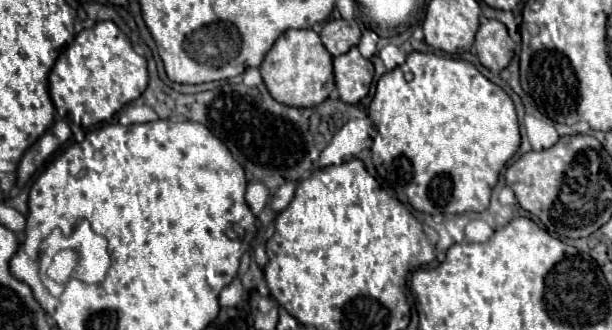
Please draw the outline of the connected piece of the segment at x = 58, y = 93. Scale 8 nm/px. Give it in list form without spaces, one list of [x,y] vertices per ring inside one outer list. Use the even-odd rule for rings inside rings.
[[[97,22],[93,28],[79,32],[73,44],[57,58],[49,74],[49,94],[63,120],[93,126],[109,120],[127,102],[137,100],[147,82],[147,62],[133,50],[129,38],[113,22]]]

